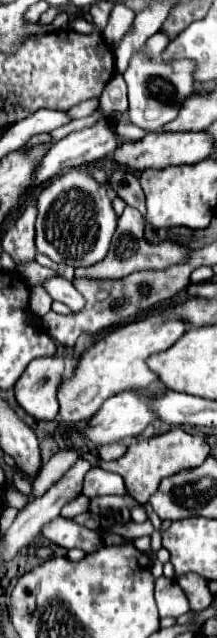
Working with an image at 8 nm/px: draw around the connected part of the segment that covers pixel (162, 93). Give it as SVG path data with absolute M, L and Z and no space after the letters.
M141 50L135 52L123 72L123 78L129 88L129 120L135 126L147 130L161 130L163 124L175 120L185 98L197 92L199 82L195 80L195 70L197 62L193 60L163 60L149 58Z

